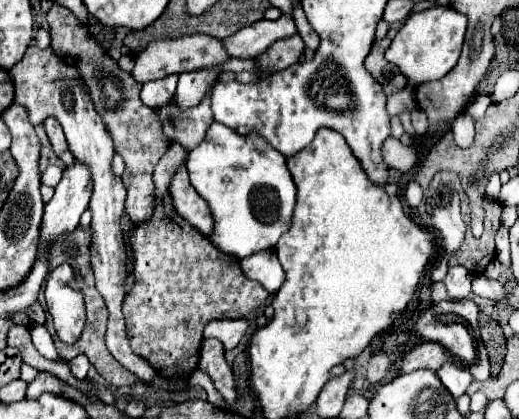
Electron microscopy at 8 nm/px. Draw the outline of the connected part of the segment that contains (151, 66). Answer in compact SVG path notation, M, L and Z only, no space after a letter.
M191 35L191 37L181 37L181 39L165 39L165 41L155 41L149 43L137 57L135 57L135 67L131 75L139 83L147 83L153 79L163 79L165 75L171 73L191 73L191 71L201 71L207 67L217 67L223 65L231 59L231 55L225 51L223 41L209 37L209 35Z

